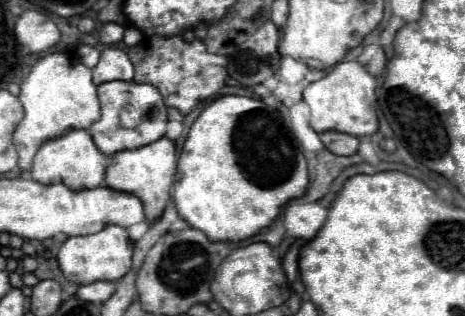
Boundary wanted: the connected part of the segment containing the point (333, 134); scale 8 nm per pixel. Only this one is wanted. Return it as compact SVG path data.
M325 131L319 135L323 145L335 153L335 155L353 155L359 147L359 139L347 133L337 133L337 131Z

